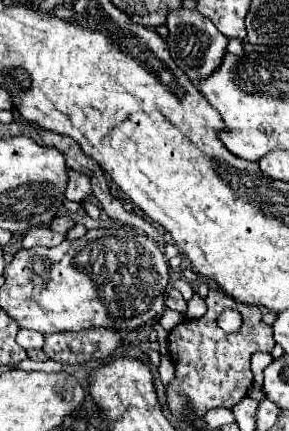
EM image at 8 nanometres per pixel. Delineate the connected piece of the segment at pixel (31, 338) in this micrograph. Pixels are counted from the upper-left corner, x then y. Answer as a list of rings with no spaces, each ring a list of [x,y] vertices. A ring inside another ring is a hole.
[[[23,329],[19,331],[17,335],[17,343],[23,347],[23,349],[41,349],[43,347],[43,333],[35,333],[35,331],[29,331],[29,329]]]

